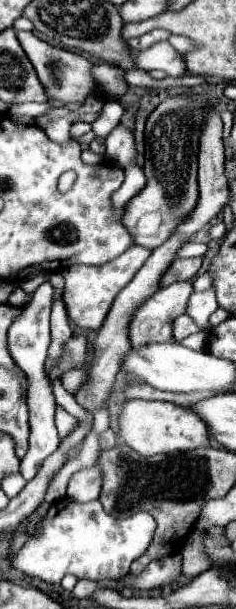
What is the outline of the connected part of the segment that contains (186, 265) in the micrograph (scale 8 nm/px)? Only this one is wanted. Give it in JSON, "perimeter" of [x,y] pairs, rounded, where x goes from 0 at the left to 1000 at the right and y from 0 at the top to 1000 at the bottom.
{"perimeter":[[[818,422],[818,425],[742,425],[716,435],[716,442],[691,448],[682,471],[716,468],[716,465],[742,465],[742,461],[801,461],[801,458],[818,458],[835,452],[843,438],[852,438],[852,429],[860,425],[835,425],[835,422]]]}

